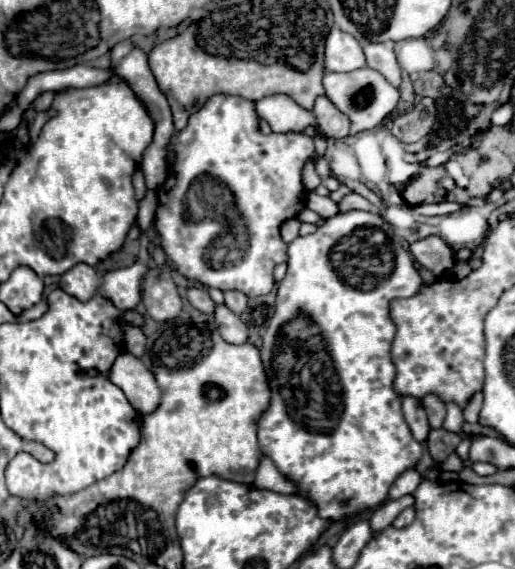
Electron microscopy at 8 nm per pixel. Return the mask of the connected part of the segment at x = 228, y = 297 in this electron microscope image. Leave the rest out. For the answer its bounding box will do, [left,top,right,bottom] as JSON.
[225,290,247,314]

